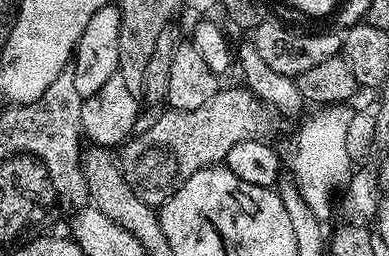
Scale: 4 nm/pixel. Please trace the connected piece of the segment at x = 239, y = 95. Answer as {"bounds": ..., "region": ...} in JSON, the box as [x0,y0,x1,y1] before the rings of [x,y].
{"bounds":[117,86,272,206],"region":[[[245,86],[238,87],[220,87],[218,94],[209,98],[209,102],[201,106],[201,110],[166,110],[167,112],[161,113],[143,133],[140,131],[132,135],[131,139],[122,145],[117,156],[119,167],[122,168],[123,177],[129,181],[137,198],[141,198],[141,202],[162,206],[197,170],[226,161],[229,149],[237,146],[237,142],[258,140],[268,135],[266,132],[271,128],[272,109],[261,103]]]}

